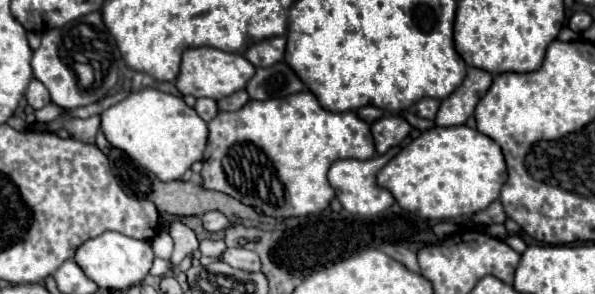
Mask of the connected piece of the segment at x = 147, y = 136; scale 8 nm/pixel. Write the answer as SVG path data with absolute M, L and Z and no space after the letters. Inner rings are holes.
M155 88L131 92L125 100L101 114L101 132L113 148L129 154L137 164L159 176L159 180L179 180L193 162L203 158L207 144L207 124L189 108L181 96L171 96Z

